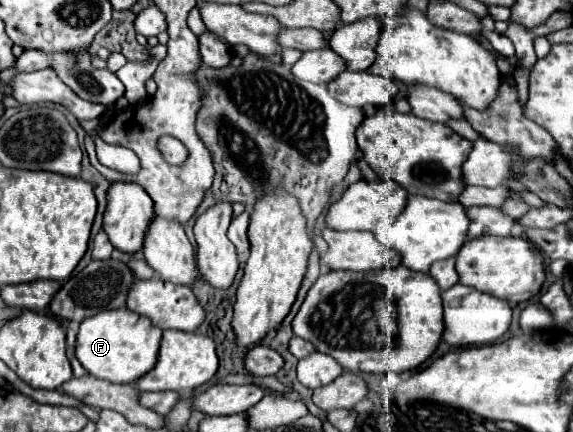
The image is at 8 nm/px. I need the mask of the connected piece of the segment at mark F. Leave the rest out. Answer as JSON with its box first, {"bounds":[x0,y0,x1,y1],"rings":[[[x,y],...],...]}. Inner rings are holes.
{"bounds":[75,308,161,384],"rings":[[[127,308],[105,310],[103,314],[95,314],[95,318],[81,322],[81,328],[77,332],[75,358],[95,378],[103,378],[115,384],[129,384],[141,378],[145,370],[151,370],[155,366],[159,344],[161,330],[153,326],[149,318]]]}

